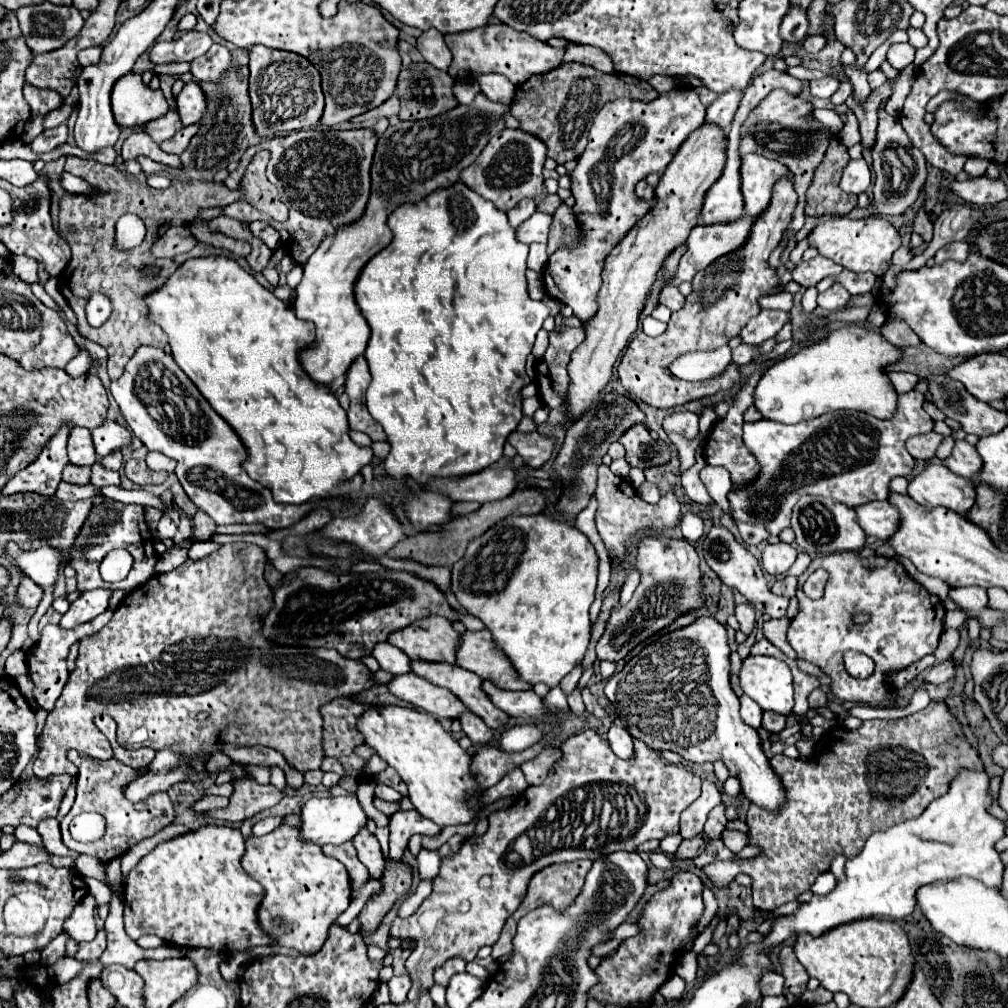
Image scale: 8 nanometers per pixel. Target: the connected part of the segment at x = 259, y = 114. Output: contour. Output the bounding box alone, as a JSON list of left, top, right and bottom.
[250,46,324,136]

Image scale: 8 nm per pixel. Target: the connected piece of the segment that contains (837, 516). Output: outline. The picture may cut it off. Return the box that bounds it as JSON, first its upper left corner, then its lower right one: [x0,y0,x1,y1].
[792,496,866,558]

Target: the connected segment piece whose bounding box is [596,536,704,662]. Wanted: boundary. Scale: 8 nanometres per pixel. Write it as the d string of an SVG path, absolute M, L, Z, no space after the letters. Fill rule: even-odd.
M646 536L646 538L642 538L642 542L638 544L638 554L636 554L636 566L642 574L642 580L640 580L630 604L624 606L624 608L614 608L612 610L612 614L608 618L608 624L606 624L606 630L596 644L598 660L612 660L612 662L622 660L636 644L640 644L642 640L646 640L650 634L658 632L660 628L668 626L676 616L680 616L682 612L686 612L690 608L702 606L704 604L704 594L700 590L698 562L700 560L698 560L698 554L696 554L694 546L690 542L686 542L684 538L682 540L670 538L670 536Z

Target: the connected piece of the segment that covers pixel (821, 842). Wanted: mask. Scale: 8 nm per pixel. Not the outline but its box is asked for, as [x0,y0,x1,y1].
[704,702,982,912]

